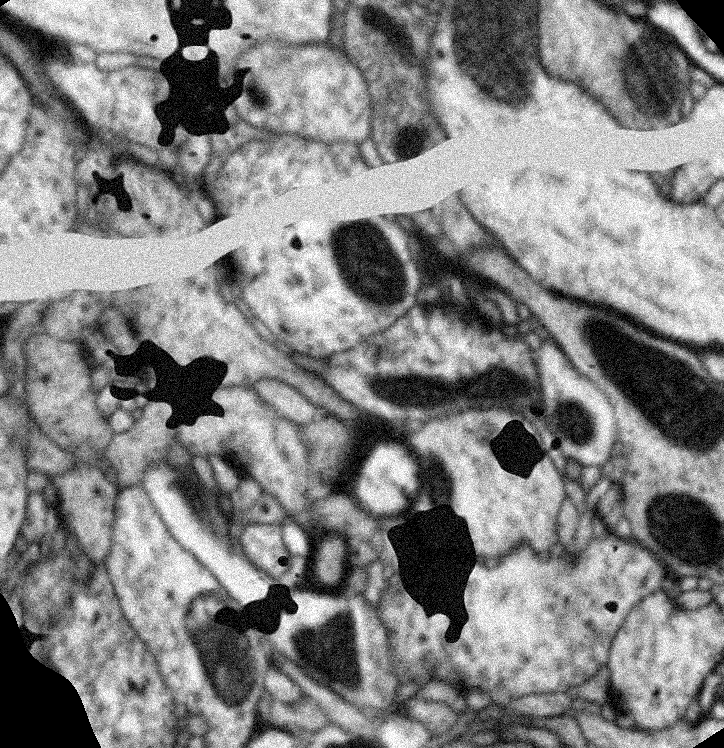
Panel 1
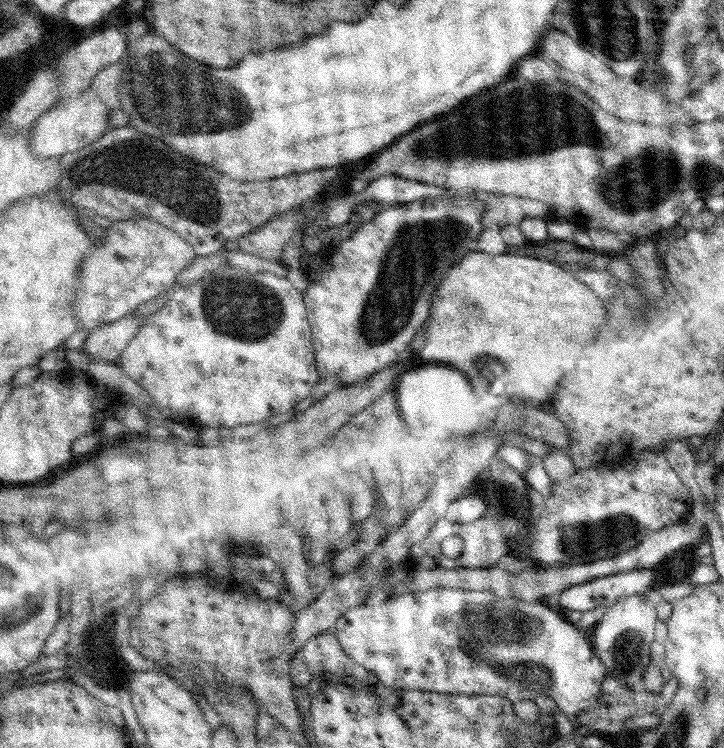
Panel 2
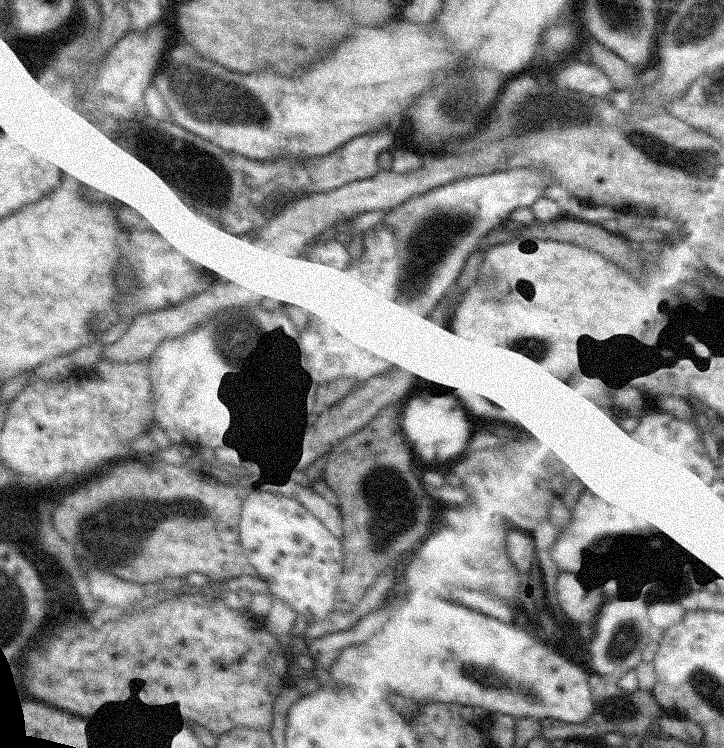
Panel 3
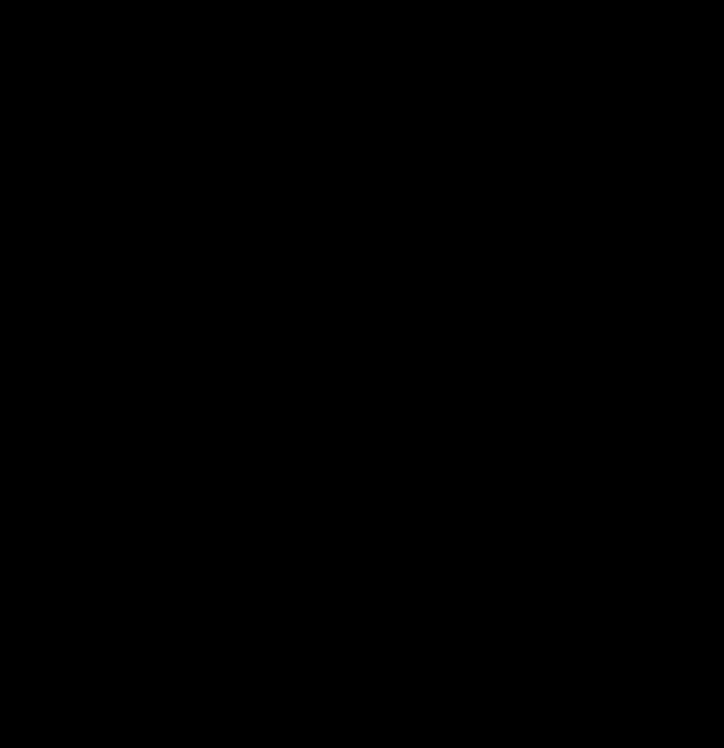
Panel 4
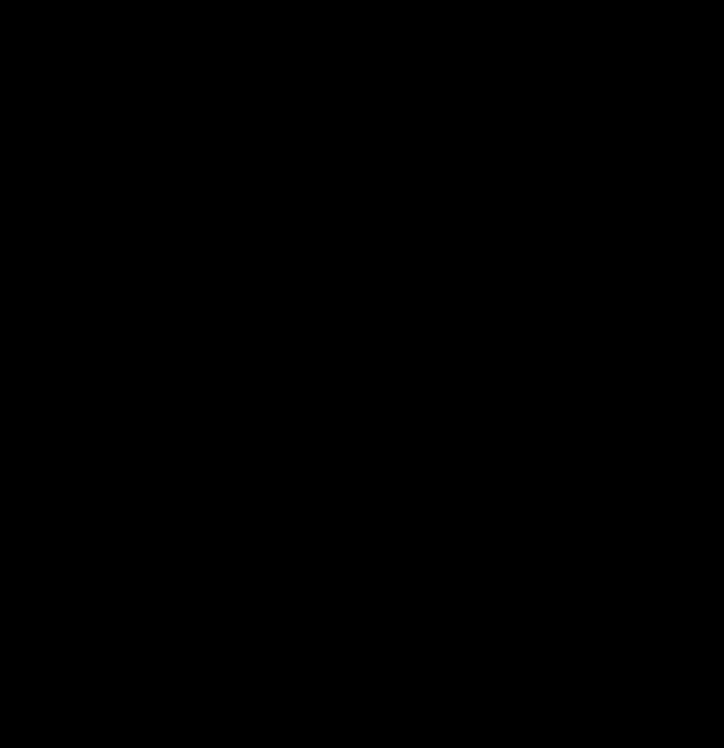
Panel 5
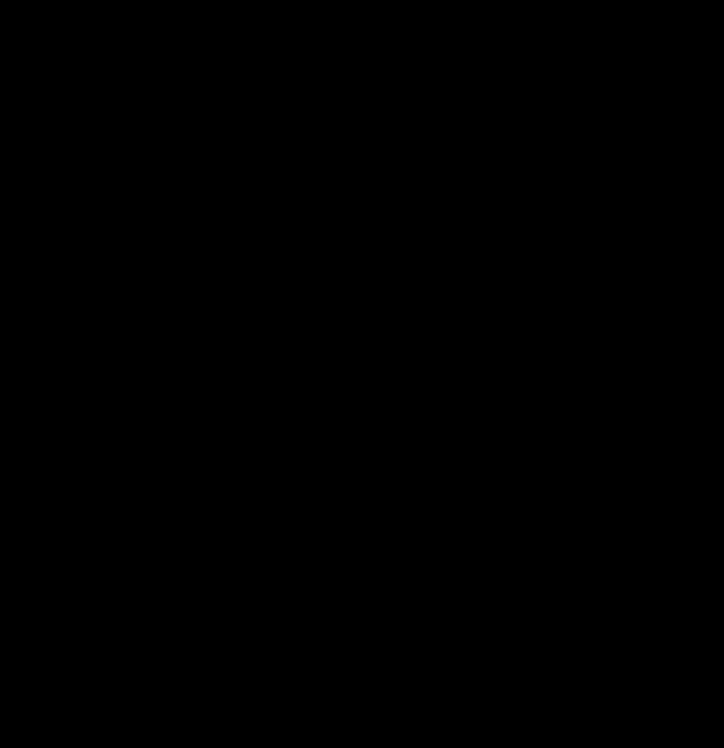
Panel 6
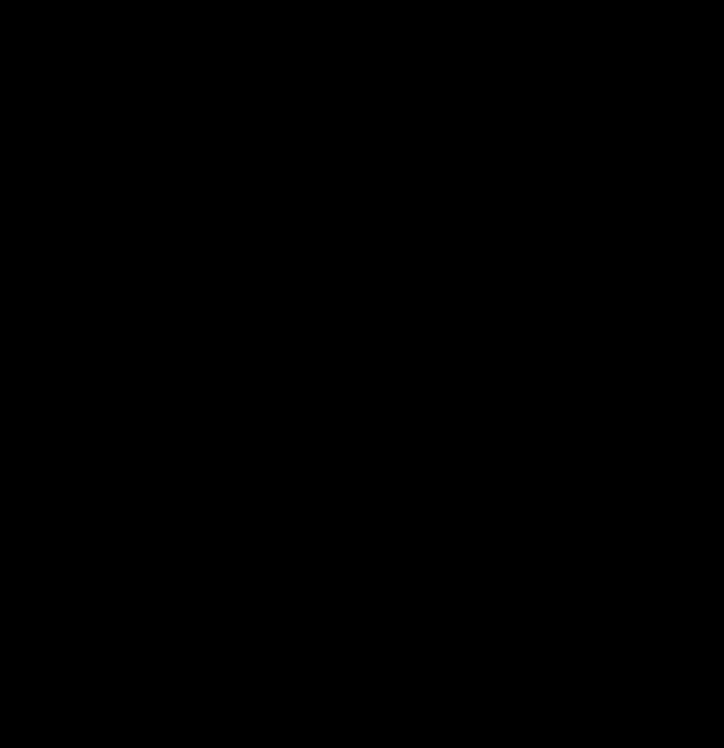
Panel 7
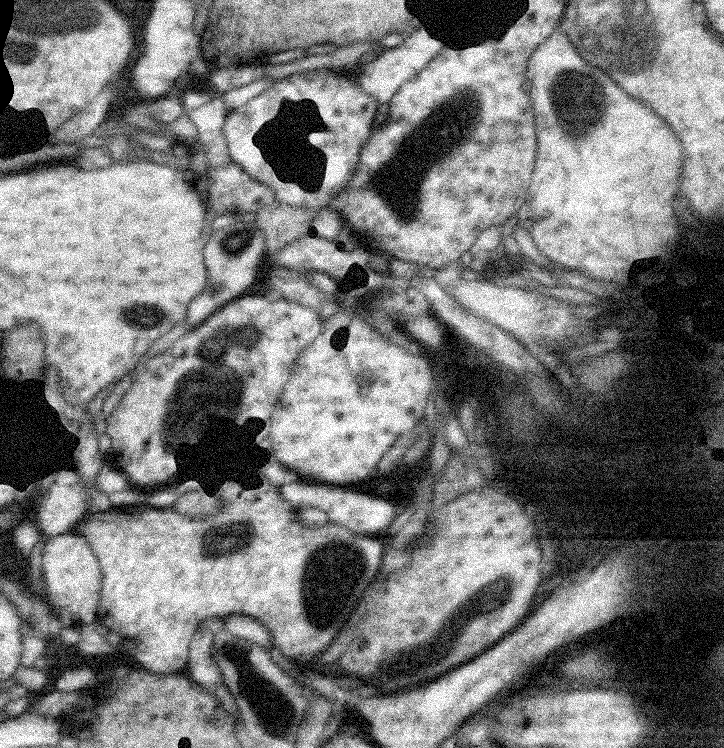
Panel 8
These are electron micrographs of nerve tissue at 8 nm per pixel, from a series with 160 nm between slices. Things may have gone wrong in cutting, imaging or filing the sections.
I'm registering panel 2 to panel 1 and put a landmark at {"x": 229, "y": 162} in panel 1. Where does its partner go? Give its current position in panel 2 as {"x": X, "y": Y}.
{"x": 118, "y": 382}

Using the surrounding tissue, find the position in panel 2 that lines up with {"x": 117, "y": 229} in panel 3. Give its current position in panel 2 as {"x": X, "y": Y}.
{"x": 122, "y": 209}

